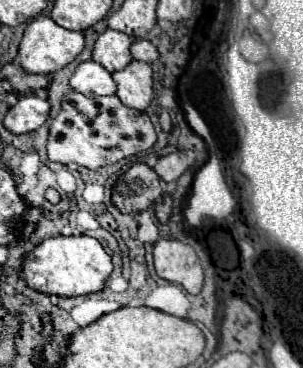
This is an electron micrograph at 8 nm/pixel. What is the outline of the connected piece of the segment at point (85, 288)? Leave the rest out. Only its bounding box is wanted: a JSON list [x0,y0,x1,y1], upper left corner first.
[22,235,112,297]

